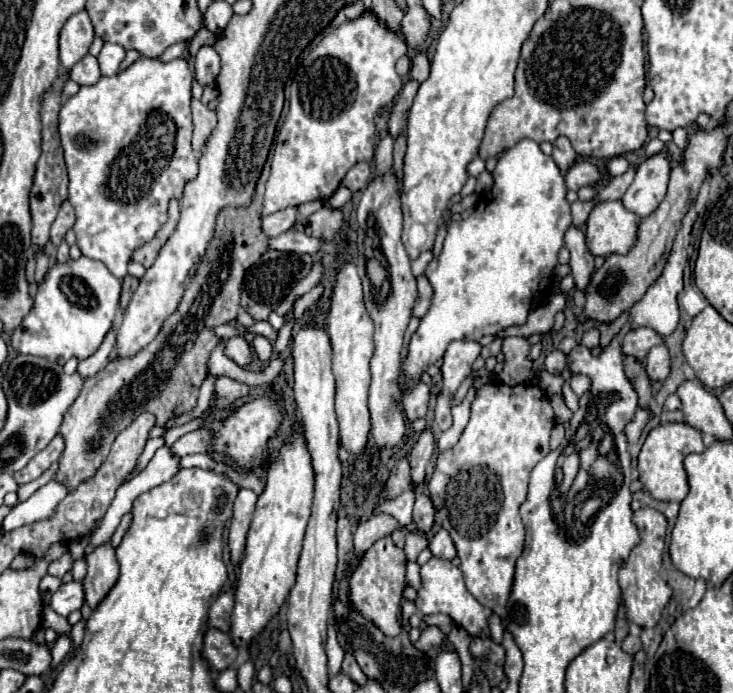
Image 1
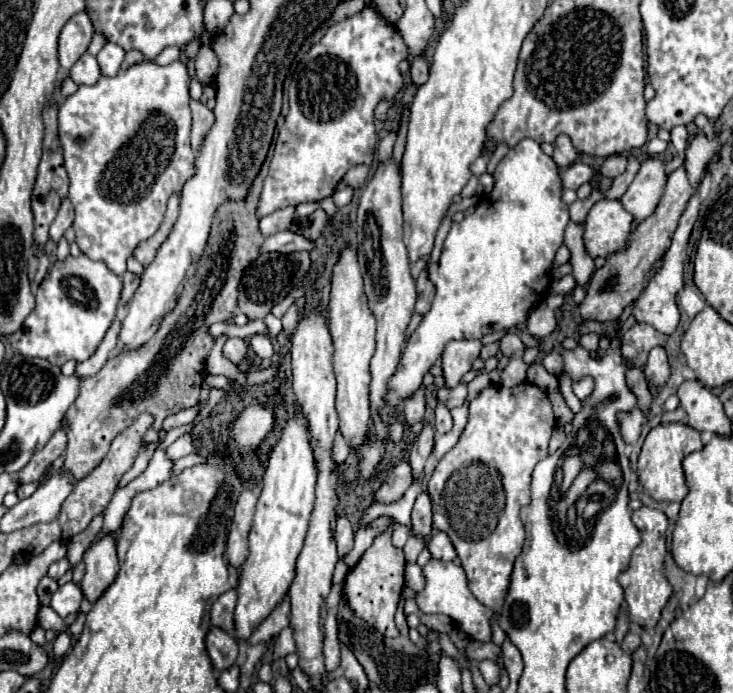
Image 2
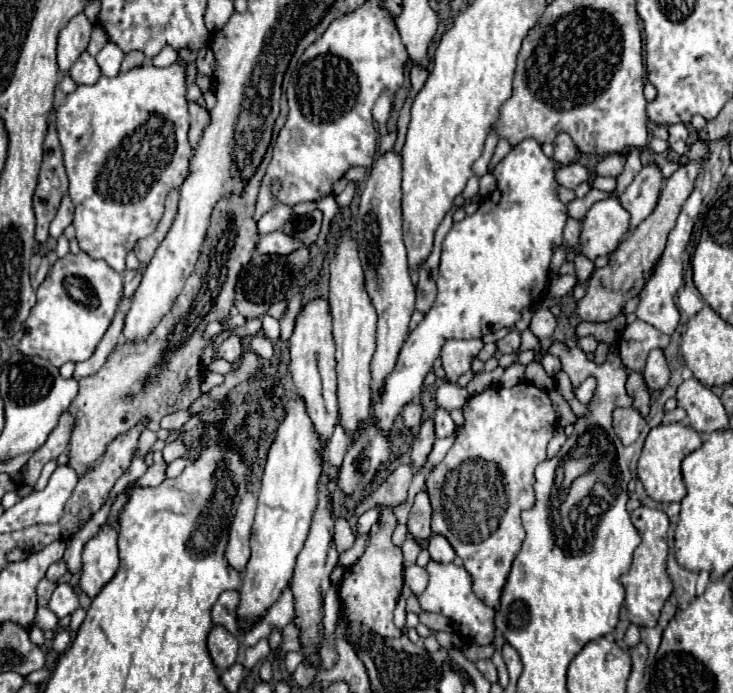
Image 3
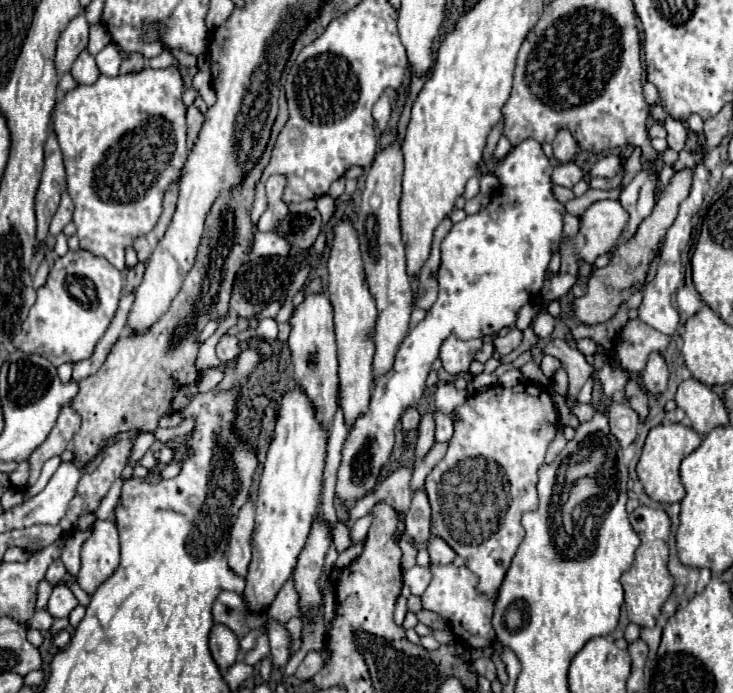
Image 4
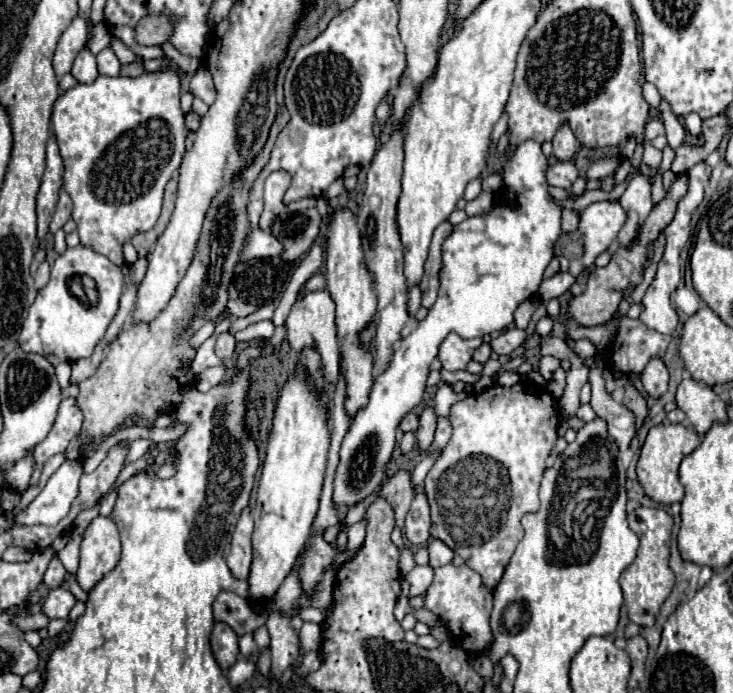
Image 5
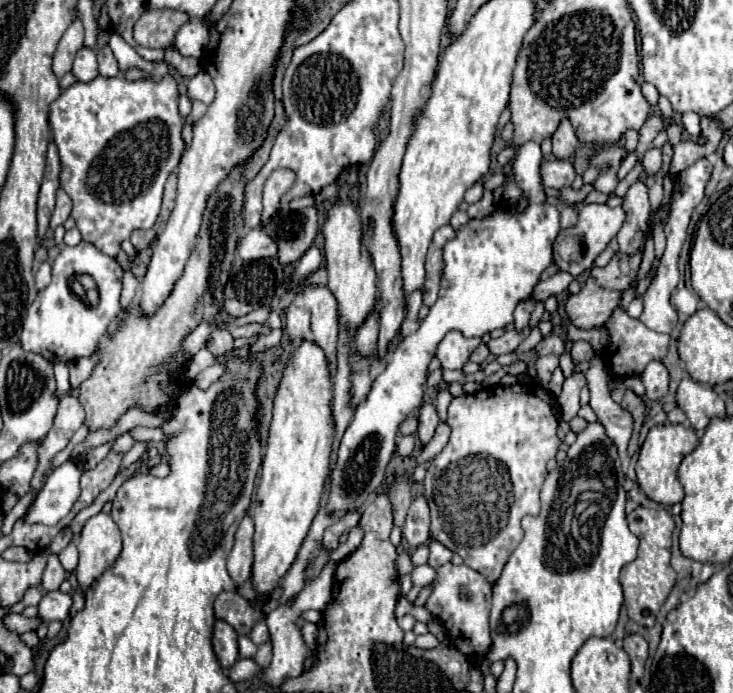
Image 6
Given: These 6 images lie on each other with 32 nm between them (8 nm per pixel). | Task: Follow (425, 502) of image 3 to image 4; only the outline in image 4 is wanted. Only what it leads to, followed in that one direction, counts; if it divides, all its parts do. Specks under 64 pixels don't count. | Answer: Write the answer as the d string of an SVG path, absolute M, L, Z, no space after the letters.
M418 490L412 498L412 506L406 514L404 534L414 540L414 544L424 544L430 538L430 504L424 490Z

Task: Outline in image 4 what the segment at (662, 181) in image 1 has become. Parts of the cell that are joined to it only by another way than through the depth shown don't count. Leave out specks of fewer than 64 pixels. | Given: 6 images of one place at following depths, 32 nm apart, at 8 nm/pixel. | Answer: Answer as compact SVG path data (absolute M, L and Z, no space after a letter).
M638 172L632 182L624 188L620 196L622 208L628 212L630 220L622 232L622 240L630 240L640 226L640 222L652 212L656 200L654 200L654 186L658 182L658 176L654 172Z

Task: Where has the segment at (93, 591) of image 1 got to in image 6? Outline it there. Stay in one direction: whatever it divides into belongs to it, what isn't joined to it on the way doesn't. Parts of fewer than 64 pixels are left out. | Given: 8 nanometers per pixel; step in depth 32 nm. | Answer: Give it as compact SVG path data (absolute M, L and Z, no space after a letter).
M98 512L96 516L88 518L78 540L78 566L76 576L82 588L88 588L116 560L120 554L120 530L116 528L114 520L106 512Z

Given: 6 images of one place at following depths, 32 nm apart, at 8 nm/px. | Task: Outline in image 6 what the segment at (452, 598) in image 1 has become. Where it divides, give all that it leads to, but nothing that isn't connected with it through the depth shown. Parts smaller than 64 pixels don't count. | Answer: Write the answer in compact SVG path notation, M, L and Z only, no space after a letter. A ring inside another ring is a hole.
M444 564L436 572L436 586L428 598L426 608L430 614L436 614L440 618L452 646L456 646L466 658L480 660L490 648L490 630L488 630L490 600L492 600L492 582L486 576L478 574L466 564L460 564L460 566ZM464 580L470 580L470 592L472 592L470 600L460 598L460 586L464 584Z

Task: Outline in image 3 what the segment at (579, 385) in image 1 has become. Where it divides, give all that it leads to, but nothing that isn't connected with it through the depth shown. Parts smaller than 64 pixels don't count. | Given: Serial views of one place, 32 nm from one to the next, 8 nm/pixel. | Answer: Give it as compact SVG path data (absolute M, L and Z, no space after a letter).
M586 380L578 390L576 390L576 398L584 404L588 404L594 396L594 390L596 390L596 380Z

